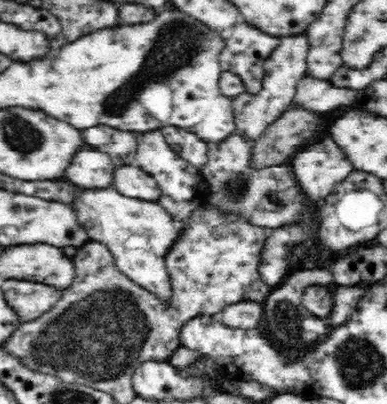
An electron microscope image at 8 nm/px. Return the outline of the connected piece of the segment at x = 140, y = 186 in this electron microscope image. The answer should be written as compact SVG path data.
M133 166L117 168L117 178L113 182L113 188L129 198L149 202L155 202L161 196L161 187L157 179L143 172L141 168L133 168Z

